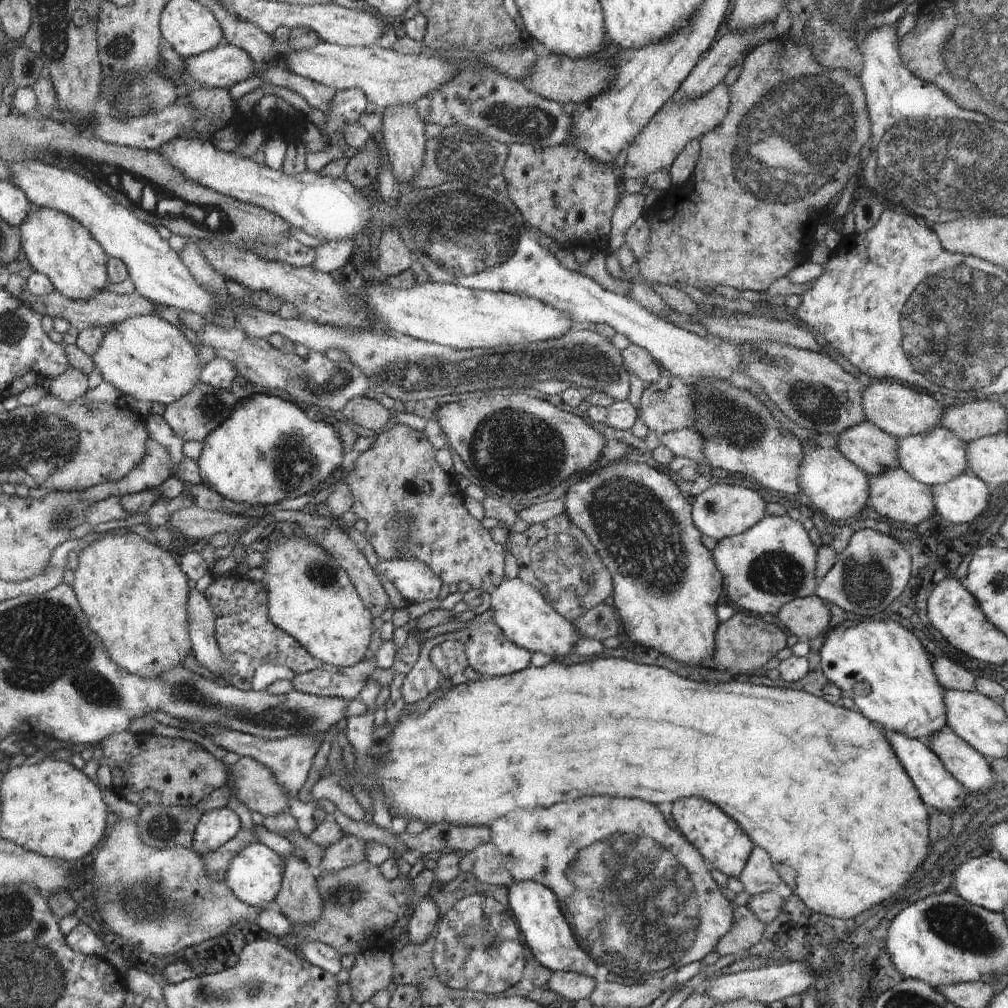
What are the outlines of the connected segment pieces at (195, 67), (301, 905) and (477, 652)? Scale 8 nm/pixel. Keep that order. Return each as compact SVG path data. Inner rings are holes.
M226 42L184 62L186 76L216 88L230 89L238 82L256 76L253 56Z
M296 856L284 858L281 889L274 906L294 925L315 923L322 918L323 900L317 889L316 872Z
M493 620L485 623L471 623L463 630L454 631L446 637L460 641L464 645L469 667L483 677L509 675L531 666L532 653L510 642Z

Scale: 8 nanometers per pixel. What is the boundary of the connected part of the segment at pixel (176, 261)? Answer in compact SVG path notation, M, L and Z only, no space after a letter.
M38 162L8 163L13 182L36 207L52 209L77 220L98 241L109 257L126 263L135 290L158 305L196 312L208 318L219 305L219 297L205 291L190 274L179 255L162 239L156 228L134 216L125 206L104 194L89 180L69 170Z

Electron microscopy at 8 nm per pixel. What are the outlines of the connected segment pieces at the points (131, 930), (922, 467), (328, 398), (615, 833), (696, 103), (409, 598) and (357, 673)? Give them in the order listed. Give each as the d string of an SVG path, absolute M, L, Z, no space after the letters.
M119 818L110 830L108 840L94 859L94 883L98 896L96 912L113 933L126 939L130 946L150 954L172 954L186 950L202 940L224 936L232 927L245 921L256 923L261 911L241 900L228 888L226 881L214 880L199 854L186 847L150 848L142 842L132 819Z
M938 426L917 435L897 439L897 445L899 466L918 482L929 487L949 483L953 478L969 471L967 443L946 427Z
M208 322L196 333L198 341L212 346L216 356L228 359L253 385L264 386L268 390L283 390L283 395L296 404L314 404L330 410L343 410L346 403L354 397L367 396L377 391L369 376L350 359L332 361L324 353L309 350L305 357L296 353L286 354L273 347L266 339L248 336L238 326L221 329Z
M610 795L588 796L588 798L574 800L574 802L556 803L551 807L534 807L530 810L517 808L488 826L493 834L491 842L497 846L503 856L506 868L514 882L538 881L550 888L557 896L561 911L565 919L569 921L574 936L577 937L577 943L593 957L598 965L606 965L607 968L622 977L630 977L630 980L640 978L640 983L646 983L646 980L652 980L652 978L664 978L670 972L677 971L690 962L700 962L710 952L715 951L718 941L726 936L727 932L730 932L733 925L733 905L722 893L722 886L712 878L711 867L687 838L678 834L678 831L672 827L670 828L660 809L648 801L614 798Z
M724 82L715 86L710 92L691 101L676 102L668 99L662 108L653 116L650 123L637 134L627 146L626 163L623 164L623 179L647 178L653 172L670 166L690 140L700 139L703 134L720 126L730 106L729 88Z
M415 558L384 560L377 570L394 584L408 605L434 600L442 590L443 582Z
M374 658L360 661L353 667L329 665L302 673L290 681L294 691L321 697L336 697L347 701L358 698L364 685L374 674Z

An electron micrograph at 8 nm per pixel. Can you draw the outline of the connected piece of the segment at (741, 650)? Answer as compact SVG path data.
M736 613L728 621L720 623L715 632L715 655L713 656L714 664L722 664L728 670L744 670L752 672L765 666L766 662L777 652L786 647L787 634L783 633L780 628L774 624L768 623L765 619L758 619L758 616Z

